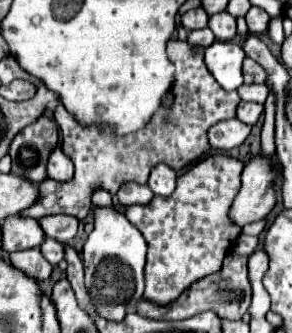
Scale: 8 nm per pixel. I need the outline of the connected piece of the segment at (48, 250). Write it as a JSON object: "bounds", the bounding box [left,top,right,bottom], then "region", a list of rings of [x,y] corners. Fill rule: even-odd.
{"bounds":[41,237,63,265],"region":[[[45,237],[43,245],[41,245],[41,253],[51,265],[57,265],[63,261],[63,245],[59,241],[55,241],[53,237]]]}

